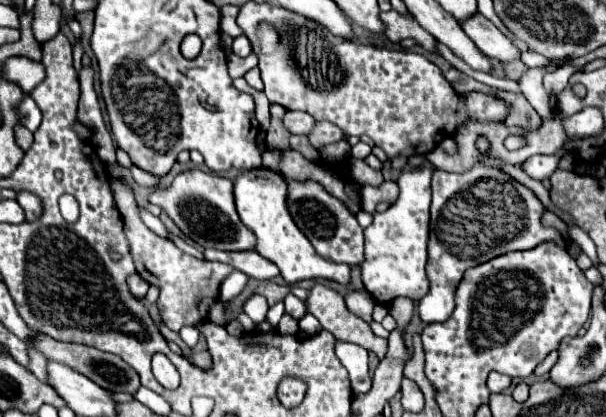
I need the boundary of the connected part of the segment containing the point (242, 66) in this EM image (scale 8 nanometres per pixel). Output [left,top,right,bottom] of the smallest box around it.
[227,53,258,78]

